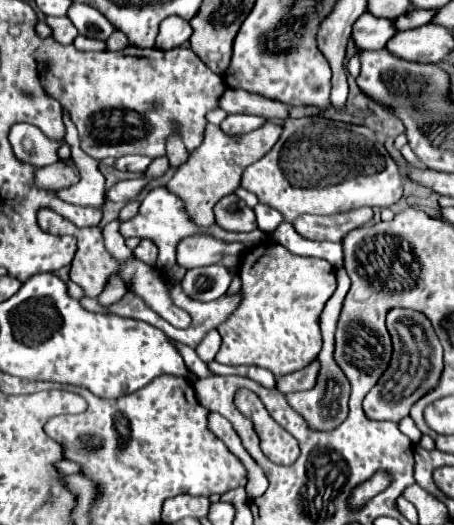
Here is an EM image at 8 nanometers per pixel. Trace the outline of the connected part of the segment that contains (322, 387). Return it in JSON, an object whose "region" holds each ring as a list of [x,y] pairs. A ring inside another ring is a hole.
{"region":[[[341,267],[341,269],[337,269],[337,291],[327,301],[327,305],[325,305],[325,309],[321,313],[323,347],[321,347],[321,351],[317,355],[317,361],[319,361],[317,385],[313,389],[309,389],[309,391],[295,391],[295,393],[287,395],[289,405],[307,419],[309,427],[313,427],[317,431],[325,431],[325,429],[333,429],[333,427],[341,425],[345,421],[345,415],[347,415],[347,377],[343,375],[341,367],[333,359],[333,335],[335,335],[335,327],[337,327],[341,305],[343,305],[343,299],[347,295],[347,291],[349,291],[349,277],[345,273],[345,269]]]}

